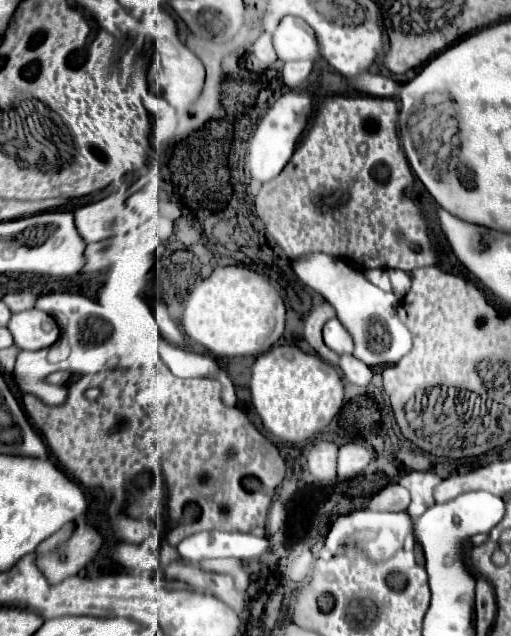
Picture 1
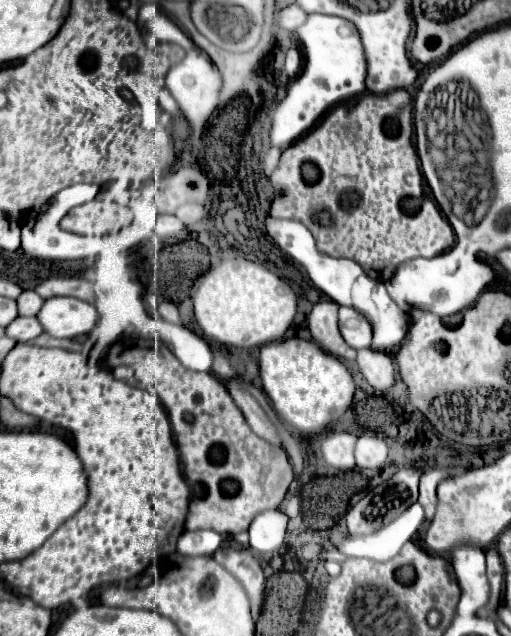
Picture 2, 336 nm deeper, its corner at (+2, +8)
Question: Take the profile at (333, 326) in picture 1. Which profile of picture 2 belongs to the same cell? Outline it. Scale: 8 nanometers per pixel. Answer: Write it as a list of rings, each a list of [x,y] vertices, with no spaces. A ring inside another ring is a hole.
[[[340,308],[340,316],[338,316],[338,326],[340,326],[340,334],[346,340],[346,344],[354,350],[360,348],[368,348],[370,340],[372,340],[372,328],[368,324],[368,320],[356,312],[354,308]]]

